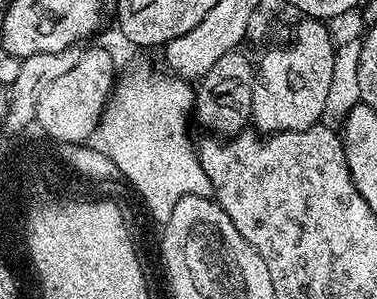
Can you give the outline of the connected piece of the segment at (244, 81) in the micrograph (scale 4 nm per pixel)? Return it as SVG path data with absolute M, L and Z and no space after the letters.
M243 51L226 53L209 67L207 74L199 78L194 86L194 120L199 120L207 128L206 132L226 139L248 128L251 121L251 88L255 86L253 61Z

